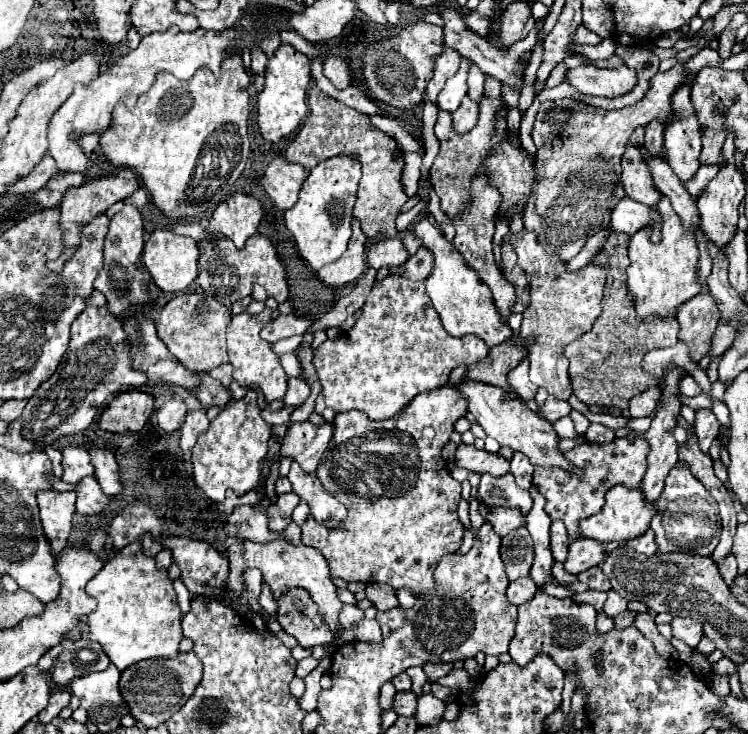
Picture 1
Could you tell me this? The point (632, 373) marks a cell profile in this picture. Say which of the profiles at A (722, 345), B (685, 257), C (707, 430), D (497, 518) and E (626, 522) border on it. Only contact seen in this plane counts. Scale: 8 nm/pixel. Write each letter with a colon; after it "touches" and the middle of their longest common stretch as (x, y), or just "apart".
A: apart
B: touches (647, 317)
C: apart
D: apart
E: apart

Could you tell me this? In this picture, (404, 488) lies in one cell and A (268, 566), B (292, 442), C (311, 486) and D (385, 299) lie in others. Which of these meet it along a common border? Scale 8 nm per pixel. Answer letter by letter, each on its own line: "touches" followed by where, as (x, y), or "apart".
A: touches (321, 555)
B: touches (327, 447)
C: touches (333, 497)
D: touches (394, 415)

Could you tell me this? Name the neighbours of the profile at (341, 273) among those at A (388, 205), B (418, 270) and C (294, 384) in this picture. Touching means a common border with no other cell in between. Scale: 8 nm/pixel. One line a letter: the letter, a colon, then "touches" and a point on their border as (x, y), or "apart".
A: touches (361, 228)
B: apart
C: apart

